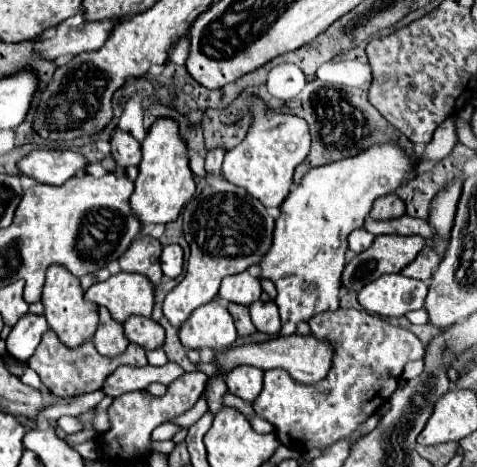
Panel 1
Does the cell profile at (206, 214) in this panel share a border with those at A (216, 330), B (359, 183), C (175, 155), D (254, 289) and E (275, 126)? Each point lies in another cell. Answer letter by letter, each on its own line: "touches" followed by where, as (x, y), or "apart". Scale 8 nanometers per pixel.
A: touches (194, 310)
B: touches (271, 243)
C: touches (185, 205)
D: touches (228, 275)
E: touches (239, 185)

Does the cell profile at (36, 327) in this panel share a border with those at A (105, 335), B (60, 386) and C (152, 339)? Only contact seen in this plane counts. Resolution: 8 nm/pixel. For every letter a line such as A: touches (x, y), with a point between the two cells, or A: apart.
A: apart
B: touches (38, 344)
C: apart

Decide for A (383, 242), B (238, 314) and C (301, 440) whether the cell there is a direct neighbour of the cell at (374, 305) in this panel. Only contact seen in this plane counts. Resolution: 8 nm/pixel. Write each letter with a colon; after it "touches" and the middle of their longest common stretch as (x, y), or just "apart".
A: touches (376, 278)
B: apart
C: touches (372, 314)

